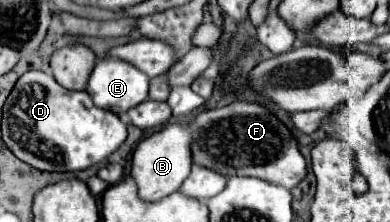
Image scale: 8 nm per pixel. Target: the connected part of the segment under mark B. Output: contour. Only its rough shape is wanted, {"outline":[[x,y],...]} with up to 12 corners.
{"outline":[[169,123],[131,159],[139,197],[159,201],[191,173],[191,127]]}

